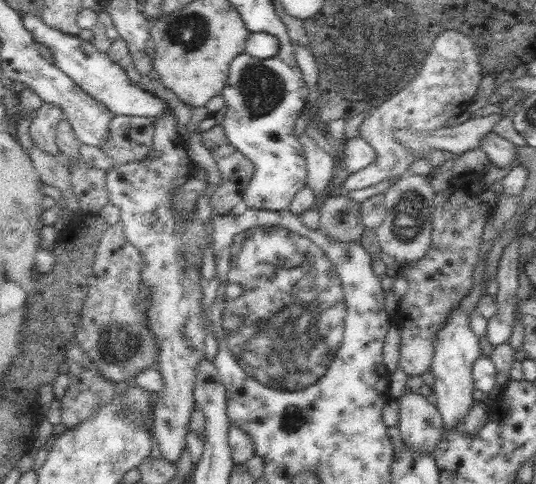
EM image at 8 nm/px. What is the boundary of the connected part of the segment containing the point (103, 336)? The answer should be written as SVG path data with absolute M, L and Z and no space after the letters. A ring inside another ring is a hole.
M123 223L109 225L99 241L92 273L88 276L87 296L82 306L81 326L76 343L97 365L98 372L113 382L132 382L136 374L157 365L159 345L149 330L147 309L150 290L141 278L144 258L133 243L125 240Z

